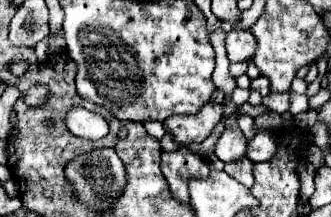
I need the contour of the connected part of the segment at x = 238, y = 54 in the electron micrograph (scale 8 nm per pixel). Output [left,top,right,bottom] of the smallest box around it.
[226,30,256,62]

